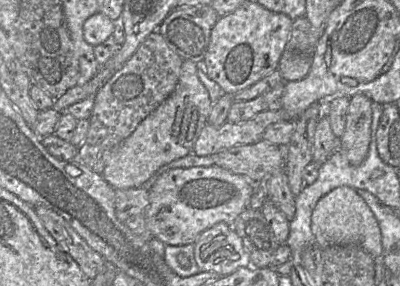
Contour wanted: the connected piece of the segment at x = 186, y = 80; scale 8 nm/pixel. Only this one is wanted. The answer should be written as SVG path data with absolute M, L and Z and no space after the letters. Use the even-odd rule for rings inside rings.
M183 60L174 91L112 153L102 172L114 189L140 188L160 167L190 154L212 108L209 93L197 75L197 64Z

